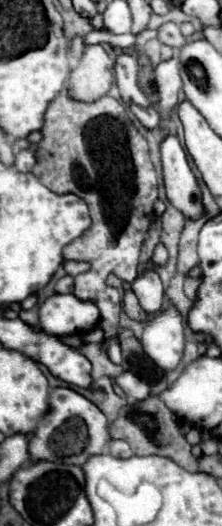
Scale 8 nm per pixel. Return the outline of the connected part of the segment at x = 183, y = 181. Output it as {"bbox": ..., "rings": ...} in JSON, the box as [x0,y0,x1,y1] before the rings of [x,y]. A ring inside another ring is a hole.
{"bbox":[160,135,204,219],"rings":[[[168,135],[160,143],[162,151],[162,169],[168,201],[186,217],[200,219],[204,215],[202,191],[188,165],[188,157],[178,141],[178,137]]]}

